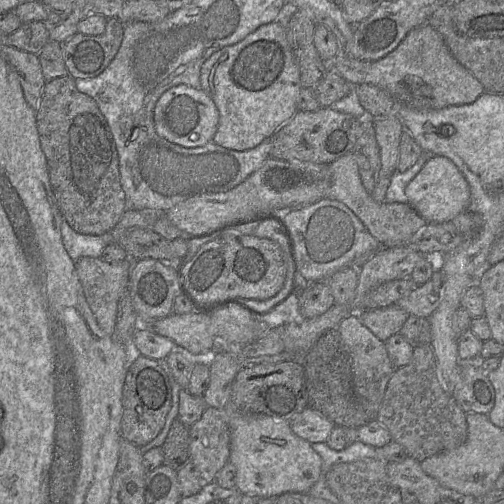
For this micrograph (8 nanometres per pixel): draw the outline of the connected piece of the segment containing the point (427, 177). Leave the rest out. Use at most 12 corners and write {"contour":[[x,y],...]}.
{"contour":[[431,156],[408,183],[427,223],[467,211],[470,188],[445,156]]}

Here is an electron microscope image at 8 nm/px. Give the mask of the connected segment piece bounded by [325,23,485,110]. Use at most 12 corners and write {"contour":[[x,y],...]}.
{"contour":[[427,23],[380,60],[325,60],[416,110],[485,93]]}

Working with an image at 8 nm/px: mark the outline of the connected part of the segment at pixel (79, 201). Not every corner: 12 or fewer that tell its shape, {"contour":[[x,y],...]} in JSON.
{"contour":[[67,74],[35,113],[58,210],[80,234],[126,211],[115,142]]}

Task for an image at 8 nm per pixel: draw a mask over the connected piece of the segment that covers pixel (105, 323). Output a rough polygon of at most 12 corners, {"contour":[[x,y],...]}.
{"contour":[[83,257],[75,264],[98,325],[114,335],[135,261]]}

